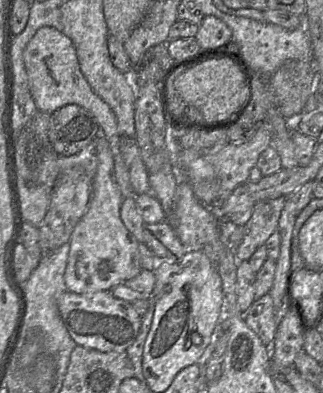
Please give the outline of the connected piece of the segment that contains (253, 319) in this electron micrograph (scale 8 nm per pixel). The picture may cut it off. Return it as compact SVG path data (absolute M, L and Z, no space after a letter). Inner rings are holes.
M269 293L251 304L244 313L244 321L264 345L271 346L276 333L276 321L273 300Z

